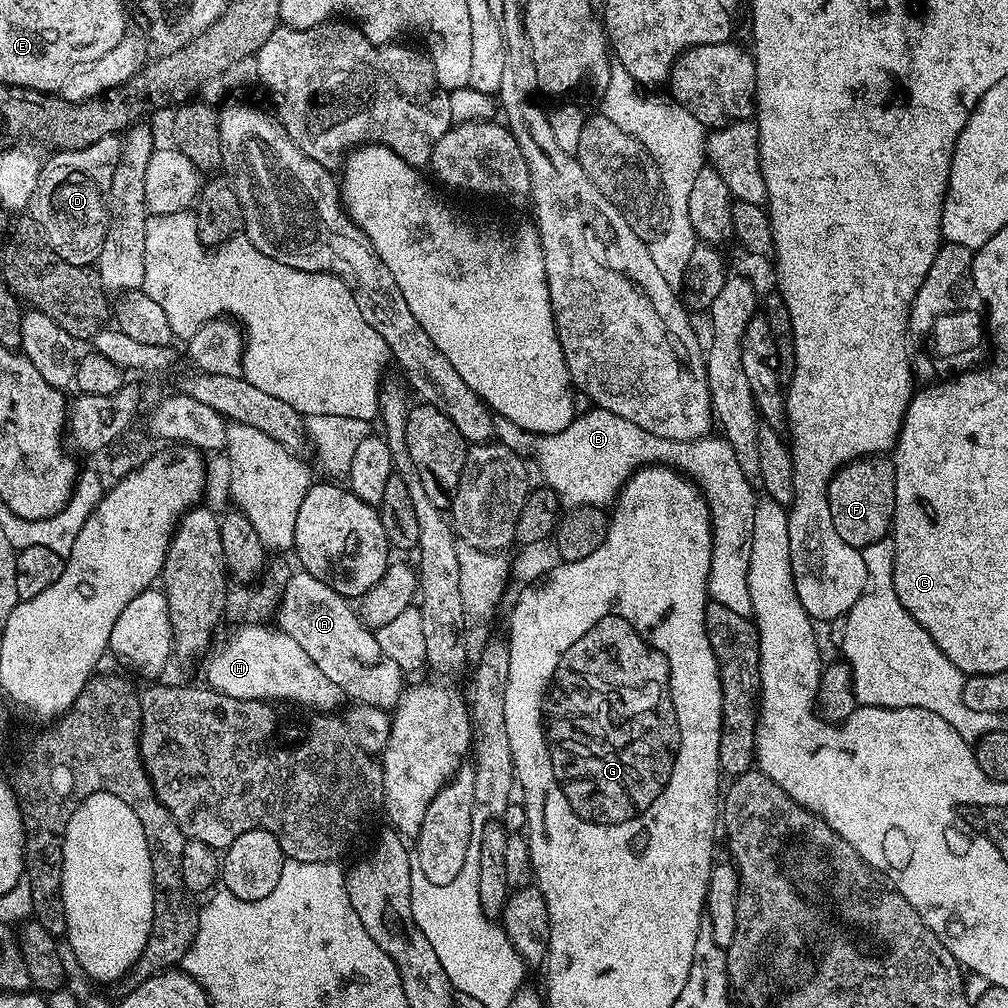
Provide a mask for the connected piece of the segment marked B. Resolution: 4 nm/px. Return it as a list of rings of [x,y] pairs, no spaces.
[[[593,407],[591,411],[581,411],[566,430],[545,436],[527,432],[509,420],[497,419],[494,436],[499,443],[515,452],[536,451],[536,464],[544,475],[543,483],[554,490],[565,509],[581,506],[604,508],[619,497],[621,488],[637,468],[663,464],[683,472],[700,487],[712,512],[713,533],[727,538],[733,530],[747,530],[754,518],[758,492],[746,474],[742,474],[734,450],[723,435],[709,434],[700,440],[667,440],[650,434],[650,430],[642,430],[642,426],[634,426],[634,422],[618,414],[610,414],[610,410],[605,408]]]

